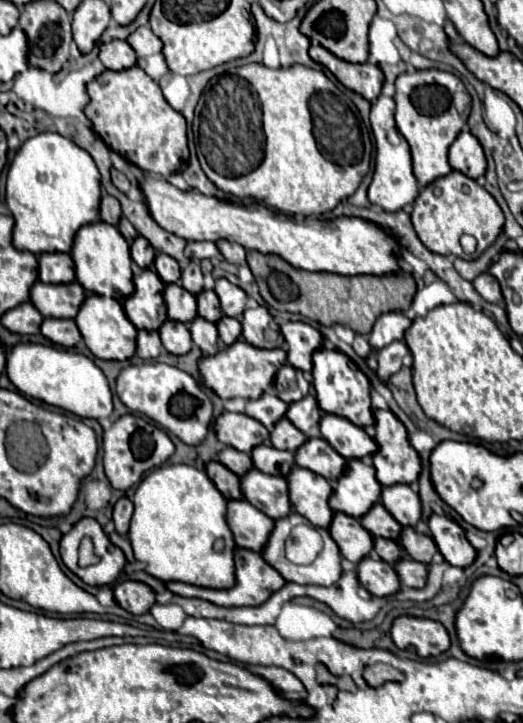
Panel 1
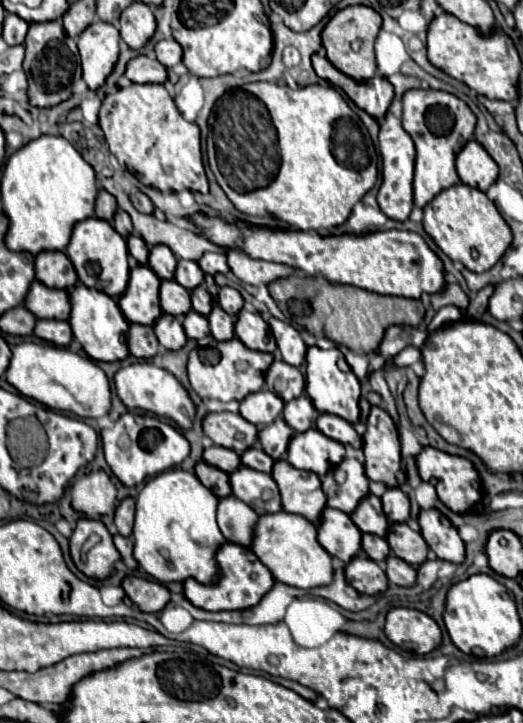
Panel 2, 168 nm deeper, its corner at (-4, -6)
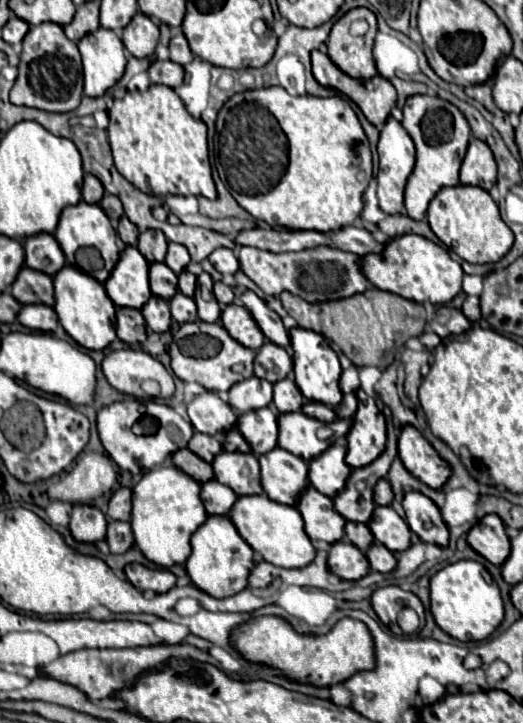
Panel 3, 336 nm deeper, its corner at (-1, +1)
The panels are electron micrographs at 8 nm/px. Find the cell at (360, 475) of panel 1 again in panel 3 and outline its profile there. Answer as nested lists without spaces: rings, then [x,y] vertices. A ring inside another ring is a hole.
[[[332,444],[308,462],[310,484],[328,498],[340,492],[342,484],[346,484],[346,476],[350,476],[350,466],[344,462],[344,456],[346,448],[342,444]]]

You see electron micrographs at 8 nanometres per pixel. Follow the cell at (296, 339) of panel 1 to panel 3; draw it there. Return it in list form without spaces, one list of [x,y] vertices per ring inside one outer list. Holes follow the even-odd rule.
[[[246,290],[246,292],[240,296],[240,300],[244,302],[246,310],[248,310],[250,316],[256,320],[258,328],[262,330],[262,334],[264,334],[270,342],[274,342],[274,344],[278,344],[278,346],[284,346],[284,348],[290,344],[288,330],[284,328],[280,316],[278,316],[276,312],[272,312],[262,298],[258,298],[252,290]]]

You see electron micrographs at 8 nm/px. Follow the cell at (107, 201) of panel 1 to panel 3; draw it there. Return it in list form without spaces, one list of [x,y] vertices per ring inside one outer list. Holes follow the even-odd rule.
[[[86,174],[84,184],[82,184],[82,200],[86,200],[88,204],[98,204],[98,200],[102,200],[102,196],[104,196],[102,182],[96,176]]]

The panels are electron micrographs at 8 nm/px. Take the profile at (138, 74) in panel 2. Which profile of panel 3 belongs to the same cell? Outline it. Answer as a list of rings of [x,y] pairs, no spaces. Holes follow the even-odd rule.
[[[156,60],[150,70],[148,70],[152,82],[156,84],[164,84],[164,86],[170,86],[170,88],[178,88],[184,84],[184,68],[176,62],[162,62],[162,60]]]

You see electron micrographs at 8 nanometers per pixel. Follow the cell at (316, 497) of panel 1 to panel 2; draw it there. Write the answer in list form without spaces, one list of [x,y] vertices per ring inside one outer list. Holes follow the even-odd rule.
[[[279,459],[273,467],[271,477],[279,485],[283,511],[301,515],[311,523],[319,523],[323,509],[327,507],[327,497],[317,475],[313,475],[311,471],[295,469],[285,459]]]

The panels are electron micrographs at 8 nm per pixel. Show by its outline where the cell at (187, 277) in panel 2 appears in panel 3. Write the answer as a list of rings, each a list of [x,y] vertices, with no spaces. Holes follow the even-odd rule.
[[[170,242],[168,244],[168,254],[166,254],[166,260],[164,260],[176,274],[180,274],[188,262],[190,262],[190,254],[188,250],[182,246],[182,244],[176,244],[176,242]]]

